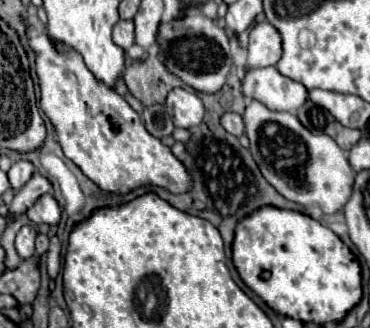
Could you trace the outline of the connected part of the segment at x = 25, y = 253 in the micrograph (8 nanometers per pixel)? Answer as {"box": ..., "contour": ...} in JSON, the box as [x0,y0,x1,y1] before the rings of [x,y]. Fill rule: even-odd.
{"box":[16,225,36,259],"contour":[[[24,225],[18,235],[16,235],[16,251],[22,259],[30,259],[34,255],[34,239],[36,239],[36,231],[30,225]]]}

